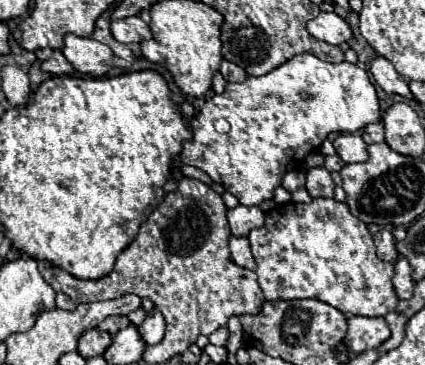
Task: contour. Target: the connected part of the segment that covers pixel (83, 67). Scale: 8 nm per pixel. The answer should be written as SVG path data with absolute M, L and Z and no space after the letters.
M66 35L64 39L66 45L62 53L76 71L92 77L104 77L112 69L114 55L108 45L92 37L78 37L78 35Z

